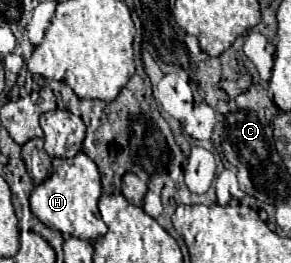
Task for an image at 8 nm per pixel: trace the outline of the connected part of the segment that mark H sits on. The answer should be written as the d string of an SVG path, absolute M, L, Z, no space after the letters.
M79 152L73 158L65 158L65 160L53 158L51 176L39 186L35 186L29 200L31 200L31 212L45 226L59 230L63 236L75 236L75 238L93 242L107 232L107 226L101 220L101 214L97 210L99 196L101 196L99 170L89 156Z

